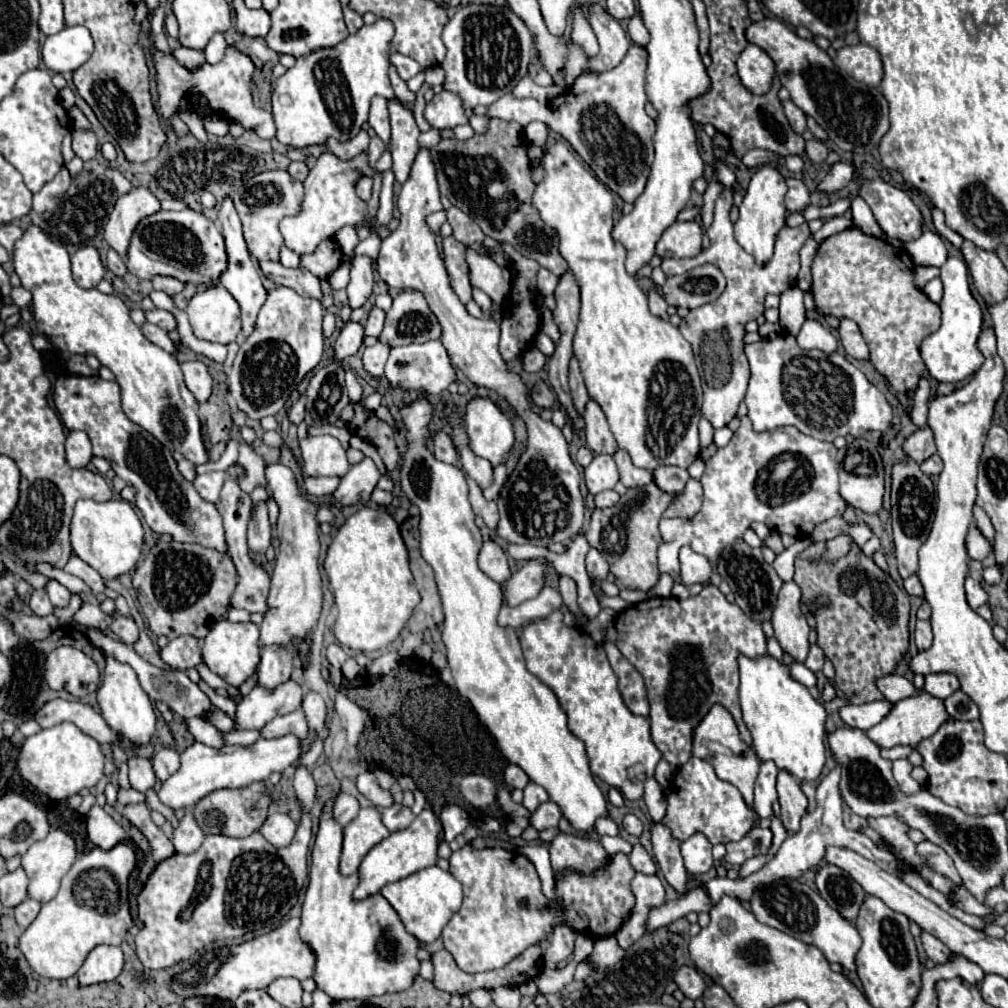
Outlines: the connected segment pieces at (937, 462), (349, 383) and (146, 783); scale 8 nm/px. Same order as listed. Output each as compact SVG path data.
M933 454L931 458L927 458L923 464L921 464L921 470L927 474L927 476L933 476L933 474L941 474L943 470L943 462L937 454Z
M344 367L345 370L345 386L348 392L349 400L358 402L362 399L362 386L356 374L350 368Z
M129 758L129 782L135 790L151 790L157 782L157 776L153 774L151 760L145 758Z

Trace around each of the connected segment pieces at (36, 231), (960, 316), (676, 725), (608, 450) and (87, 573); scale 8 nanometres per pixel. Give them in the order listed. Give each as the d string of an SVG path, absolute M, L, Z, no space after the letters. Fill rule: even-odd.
M31 224L23 232L23 236L15 242L13 266L15 266L17 276L21 278L21 286L33 294L31 310L33 310L33 320L35 320L37 332L47 336L61 352L97 356L97 360L115 374L115 380L121 386L123 412L127 414L127 418L131 422L139 424L143 430L147 430L151 436L155 436L165 448L171 448L173 452L183 454L189 462L193 462L193 464L207 462L207 452L205 452L205 446L201 440L201 424L197 418L199 404L193 398L191 390L185 386L179 362L175 360L175 356L167 354L163 348L149 342L141 334L139 326L133 324L133 320L129 316L129 308L123 304L123 300L117 294L103 294L97 288L85 290L85 288L77 286L77 282L71 276L71 264L69 264L67 250L61 244L55 244L35 224Z
M947 258L947 262L941 266L941 280L945 288L943 300L939 304L943 312L941 328L921 342L921 356L931 378L939 382L961 382L967 376L975 374L985 360L983 354L977 350L977 338L983 326L983 312L969 290L967 264L963 260Z
M713 584L687 600L649 598L617 618L617 648L643 676L651 704L651 738L663 758L679 768L691 758L691 732L713 704L723 704L735 718L741 738L751 746L751 734L741 718L737 698L739 654L759 658L767 654L761 624L747 618L737 604L725 600Z
M589 400L583 420L585 420L585 446L595 454L613 456L619 450L619 446L617 446L615 436L609 430L607 418L605 418L603 410L599 408L599 404Z
M71 554L71 556L69 556L69 560L67 560L67 564L63 566L63 570L65 570L67 574L73 574L73 576L81 578L87 586L91 586L93 594L101 594L101 592L103 592L103 594L109 596L109 598L115 598L115 596L117 596L117 592L113 592L113 590L109 590L109 588L103 586L103 578L101 578L89 564L85 564L83 560L79 560L77 554Z

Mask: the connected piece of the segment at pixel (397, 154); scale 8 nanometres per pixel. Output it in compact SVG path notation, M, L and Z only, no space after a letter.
M389 100L389 114L391 114L391 144L389 152L393 156L393 174L399 184L405 184L411 172L411 166L415 162L415 156L419 152L417 138L419 138L419 126L413 118L413 112L405 108L399 100Z

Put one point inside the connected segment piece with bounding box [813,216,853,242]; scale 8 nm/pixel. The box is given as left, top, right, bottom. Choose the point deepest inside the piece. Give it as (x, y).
(838, 224)

